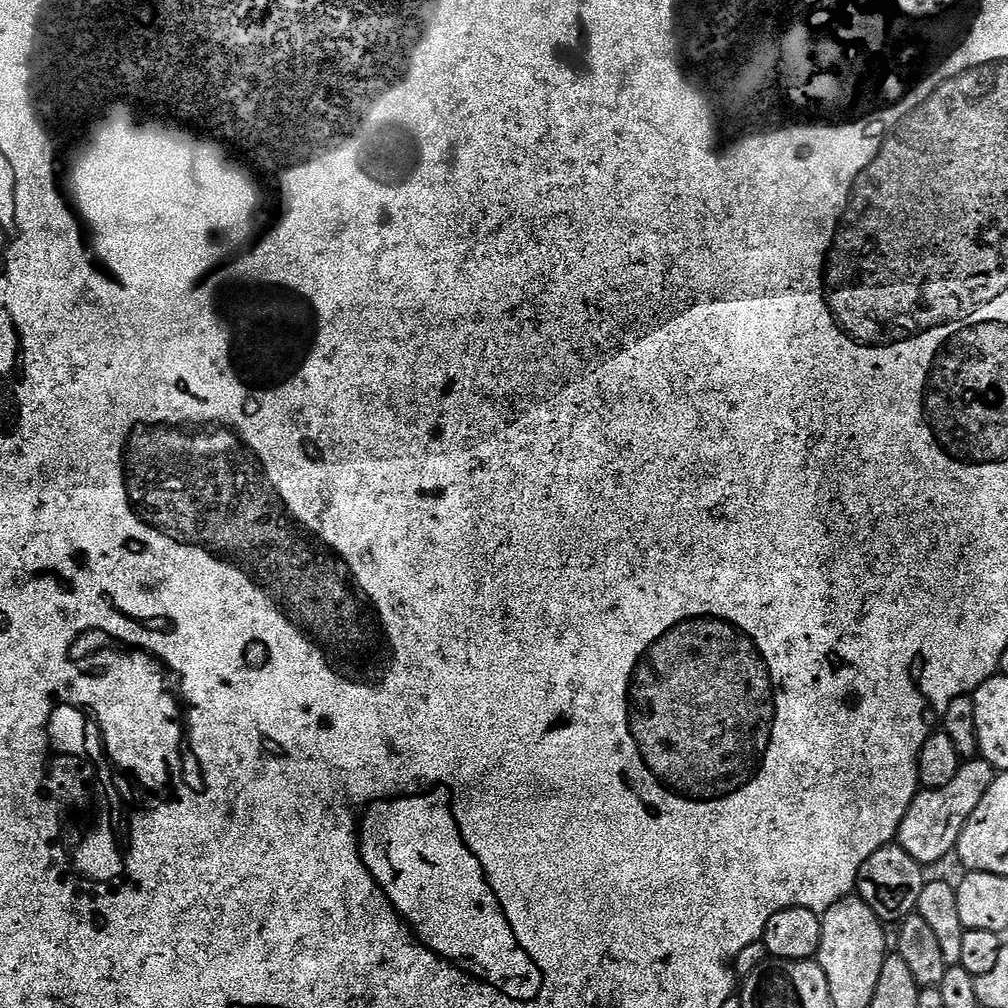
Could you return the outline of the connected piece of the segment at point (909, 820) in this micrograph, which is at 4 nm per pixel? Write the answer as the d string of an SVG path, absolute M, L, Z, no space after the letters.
M977 758L961 763L958 774L954 774L951 782L941 788L930 788L921 791L912 800L912 805L900 823L898 843L910 858L917 860L920 865L927 866L938 862L943 856L953 855L957 842L960 841L962 830L982 802L986 790L990 790L994 779L994 769L987 760Z

